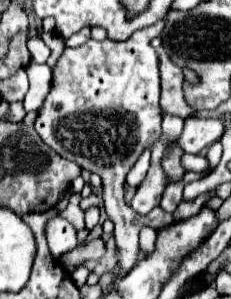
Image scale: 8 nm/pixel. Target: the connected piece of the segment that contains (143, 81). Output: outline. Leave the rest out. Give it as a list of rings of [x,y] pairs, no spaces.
[[[164,21],[132,33],[126,41],[88,39],[80,47],[66,47],[54,67],[52,89],[34,123],[48,147],[102,177],[104,209],[114,223],[118,247],[118,275],[126,275],[134,267],[140,253],[138,233],[144,227],[144,217],[124,201],[124,179],[142,151],[150,149],[162,135],[158,55],[150,45],[162,27]]]

